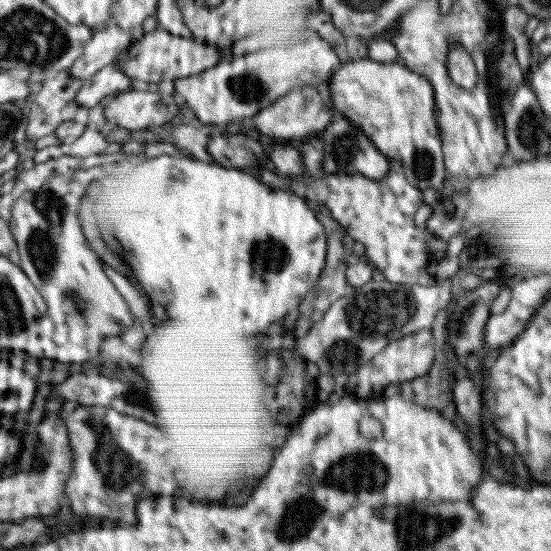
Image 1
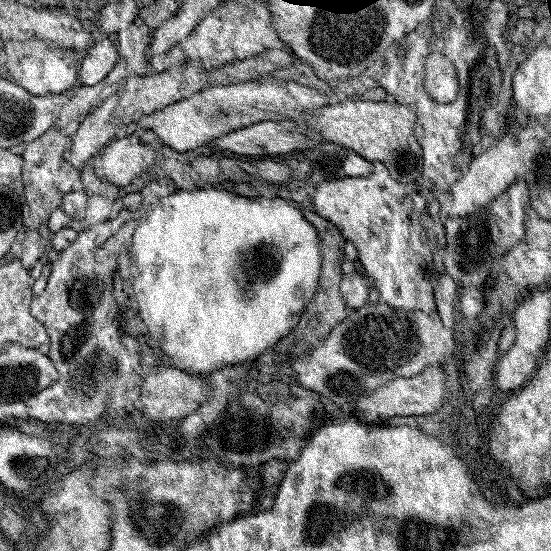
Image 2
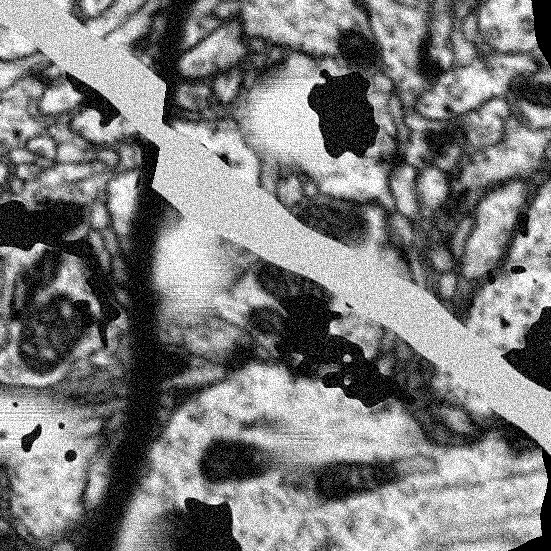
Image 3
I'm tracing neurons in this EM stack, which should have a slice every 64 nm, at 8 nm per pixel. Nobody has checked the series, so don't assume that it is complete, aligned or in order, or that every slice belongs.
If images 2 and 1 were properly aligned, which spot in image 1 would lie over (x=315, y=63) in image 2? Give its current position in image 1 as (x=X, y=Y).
(x=336, y=8)

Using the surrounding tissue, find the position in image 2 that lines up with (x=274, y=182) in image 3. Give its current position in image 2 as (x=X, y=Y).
(x=337, y=275)

